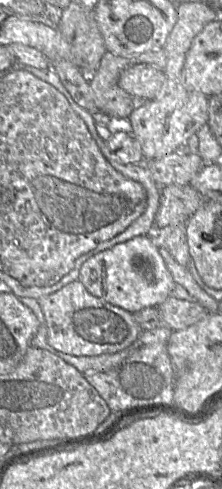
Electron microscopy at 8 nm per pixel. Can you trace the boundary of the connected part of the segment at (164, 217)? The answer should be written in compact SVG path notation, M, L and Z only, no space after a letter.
M190 185L160 187L160 206L155 216L155 226L164 228L187 223L204 200Z

